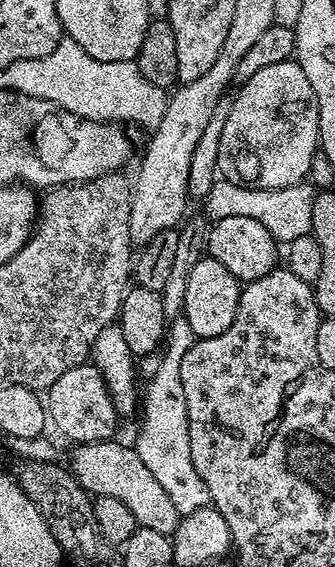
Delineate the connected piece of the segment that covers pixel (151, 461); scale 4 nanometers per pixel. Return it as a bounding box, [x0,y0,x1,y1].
[132,325,210,517]

